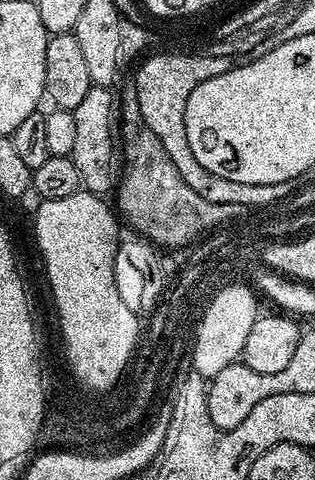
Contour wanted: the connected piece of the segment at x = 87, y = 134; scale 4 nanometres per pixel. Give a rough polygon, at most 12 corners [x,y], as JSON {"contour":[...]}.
{"contour":[[112,88],[74,109],[71,158],[83,191],[107,197],[122,175]]}

